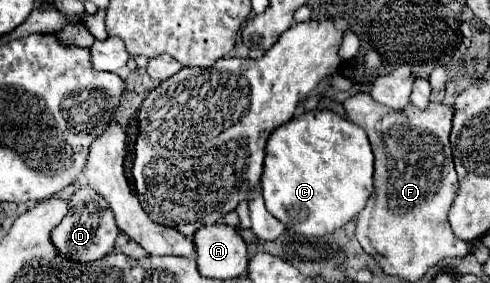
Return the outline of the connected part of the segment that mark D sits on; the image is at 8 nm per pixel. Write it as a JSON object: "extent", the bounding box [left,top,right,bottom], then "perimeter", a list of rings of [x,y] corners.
{"extent":[53,185,119,261],"perimeter":[[[89,185],[87,187],[77,187],[75,193],[71,195],[71,203],[73,209],[63,217],[63,221],[53,229],[53,245],[57,247],[59,253],[63,253],[65,257],[71,257],[73,261],[97,261],[101,257],[105,257],[107,253],[115,251],[115,239],[119,235],[119,229],[115,225],[115,217],[113,211],[109,207],[109,203]]]}

